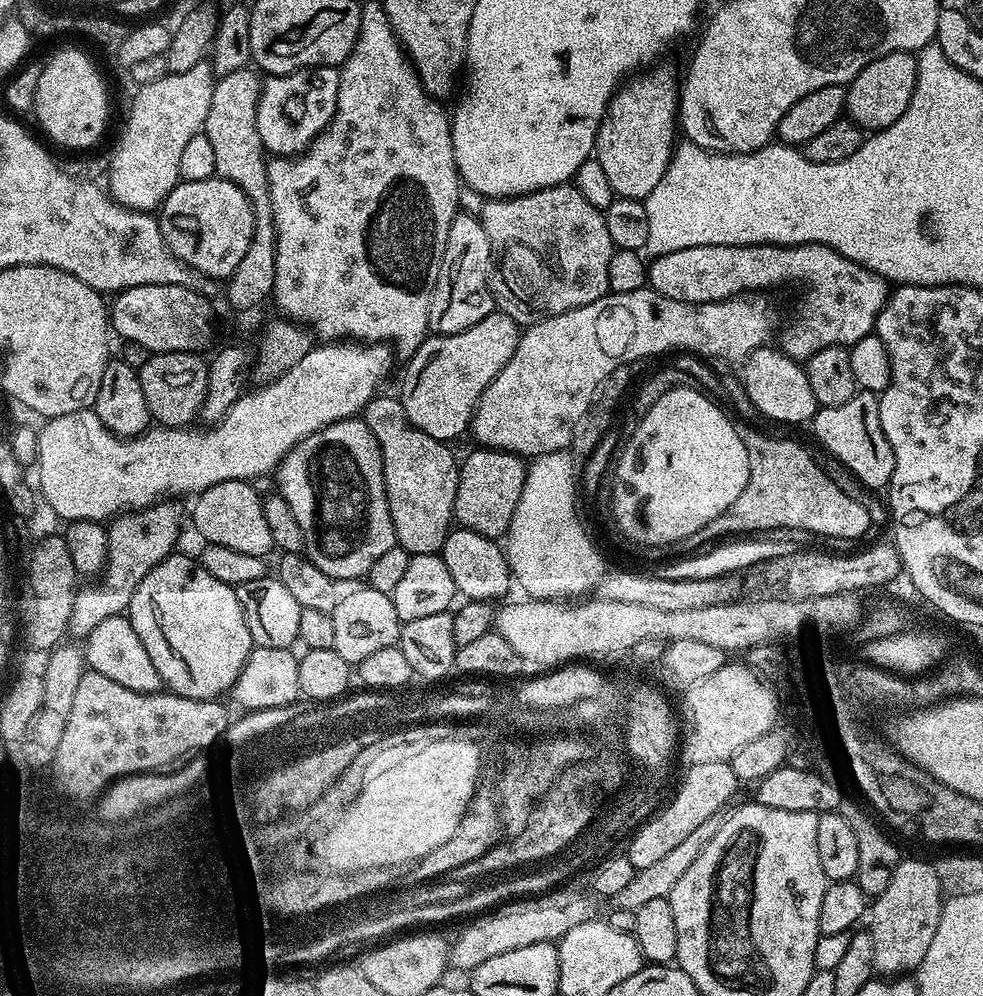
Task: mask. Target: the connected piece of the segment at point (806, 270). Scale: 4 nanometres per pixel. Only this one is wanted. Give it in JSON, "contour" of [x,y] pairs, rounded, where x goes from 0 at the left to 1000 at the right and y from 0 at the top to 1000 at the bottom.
{"contour":[[[838,245],[702,247],[698,251],[686,251],[677,257],[666,258],[659,265],[658,288],[678,299],[686,299],[699,305],[721,305],[731,301],[742,301],[744,297],[773,295],[781,291],[777,289],[789,289],[792,285],[818,285],[819,291],[822,292],[810,322],[800,326],[799,329],[797,326],[791,333],[793,352],[799,353],[805,361],[815,363],[820,363],[840,347],[854,349],[866,347],[877,339],[888,336],[893,315],[905,296],[904,282]]]}

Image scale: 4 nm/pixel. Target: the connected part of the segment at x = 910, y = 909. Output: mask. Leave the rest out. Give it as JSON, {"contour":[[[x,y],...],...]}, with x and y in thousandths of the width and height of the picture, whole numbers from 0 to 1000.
{"contour":[[[917,862],[905,882],[905,890],[886,905],[885,923],[881,928],[881,935],[889,946],[889,970],[896,981],[916,982],[931,977],[936,971],[942,954],[946,954],[950,934],[954,934],[960,905],[954,878],[947,866]]]}

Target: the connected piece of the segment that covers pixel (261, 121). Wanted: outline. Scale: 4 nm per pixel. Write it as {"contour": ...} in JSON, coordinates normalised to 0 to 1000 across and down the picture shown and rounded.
{"contour":[[[345,67],[310,68],[304,72],[296,72],[290,76],[273,76],[264,85],[262,98],[262,139],[267,139],[270,150],[282,157],[303,157],[308,155],[317,142],[329,133],[330,128],[338,121],[344,102],[344,86],[346,85]]]}

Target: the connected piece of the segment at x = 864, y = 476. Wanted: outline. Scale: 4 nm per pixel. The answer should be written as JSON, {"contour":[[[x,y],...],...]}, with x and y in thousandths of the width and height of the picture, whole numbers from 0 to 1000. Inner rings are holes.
{"contour":[[[872,393],[865,404],[857,408],[834,410],[824,423],[824,431],[834,441],[834,446],[850,462],[856,462],[883,490],[902,491],[909,476],[909,452],[901,444],[895,419],[895,403],[892,395]]]}

